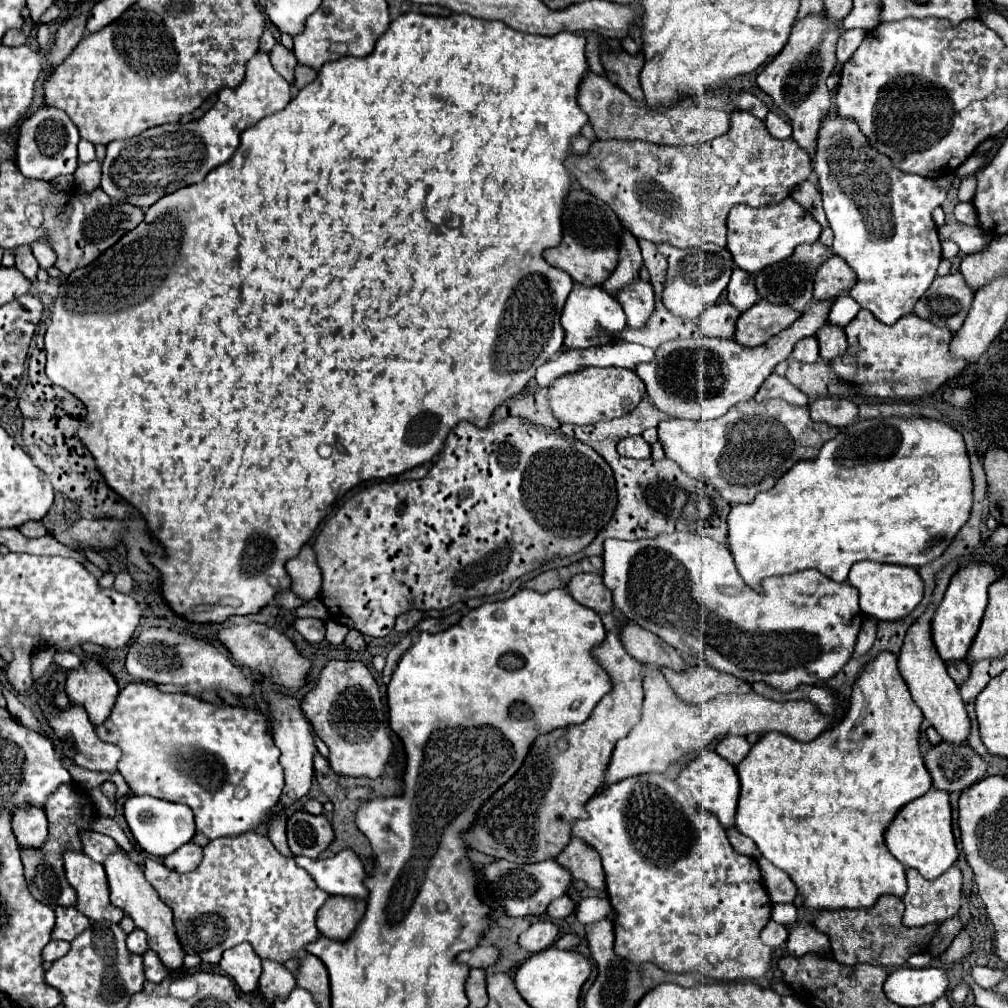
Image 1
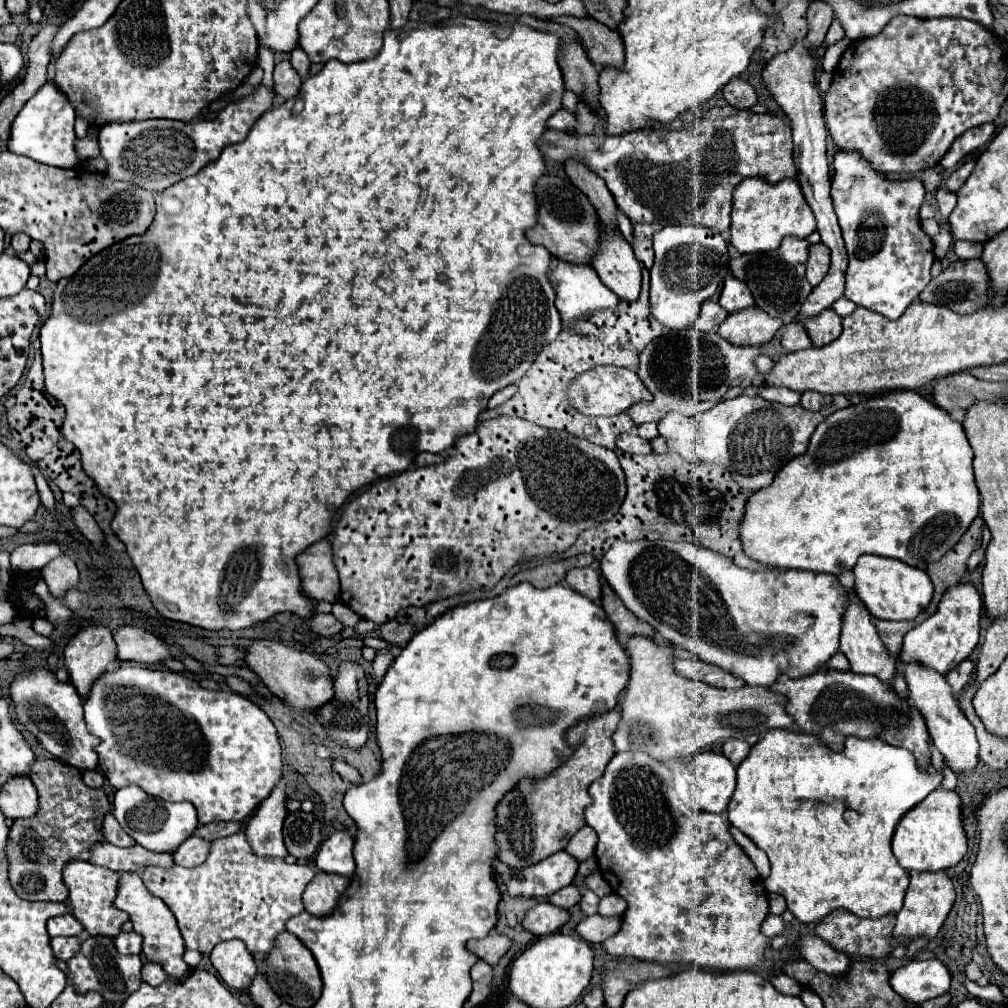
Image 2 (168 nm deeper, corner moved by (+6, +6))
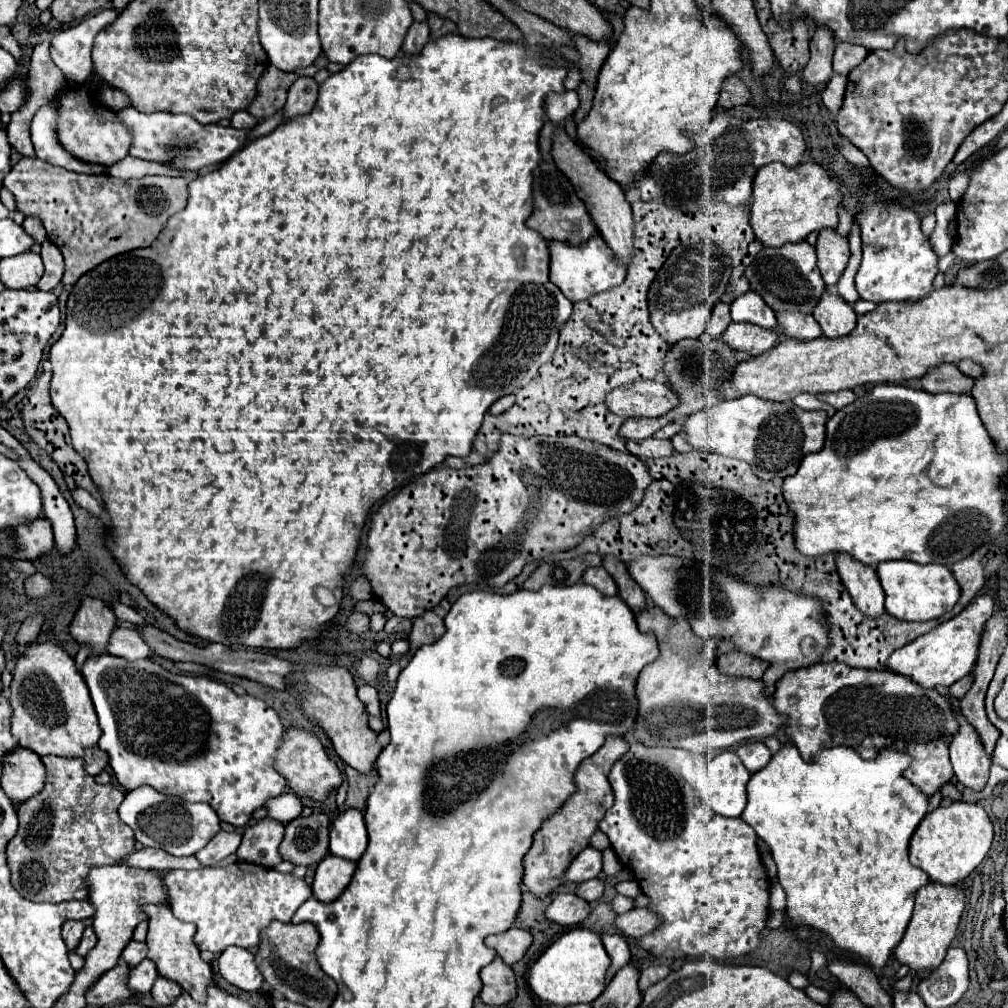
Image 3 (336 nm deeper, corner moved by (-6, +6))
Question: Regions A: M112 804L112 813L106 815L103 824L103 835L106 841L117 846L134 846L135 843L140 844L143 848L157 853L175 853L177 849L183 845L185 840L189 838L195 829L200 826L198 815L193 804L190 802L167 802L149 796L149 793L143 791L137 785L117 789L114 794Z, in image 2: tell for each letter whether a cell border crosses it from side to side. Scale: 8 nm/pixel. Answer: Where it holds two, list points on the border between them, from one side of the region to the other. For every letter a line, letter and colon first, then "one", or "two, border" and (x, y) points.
A: two, border (112, 812), (119, 825), (136, 842)

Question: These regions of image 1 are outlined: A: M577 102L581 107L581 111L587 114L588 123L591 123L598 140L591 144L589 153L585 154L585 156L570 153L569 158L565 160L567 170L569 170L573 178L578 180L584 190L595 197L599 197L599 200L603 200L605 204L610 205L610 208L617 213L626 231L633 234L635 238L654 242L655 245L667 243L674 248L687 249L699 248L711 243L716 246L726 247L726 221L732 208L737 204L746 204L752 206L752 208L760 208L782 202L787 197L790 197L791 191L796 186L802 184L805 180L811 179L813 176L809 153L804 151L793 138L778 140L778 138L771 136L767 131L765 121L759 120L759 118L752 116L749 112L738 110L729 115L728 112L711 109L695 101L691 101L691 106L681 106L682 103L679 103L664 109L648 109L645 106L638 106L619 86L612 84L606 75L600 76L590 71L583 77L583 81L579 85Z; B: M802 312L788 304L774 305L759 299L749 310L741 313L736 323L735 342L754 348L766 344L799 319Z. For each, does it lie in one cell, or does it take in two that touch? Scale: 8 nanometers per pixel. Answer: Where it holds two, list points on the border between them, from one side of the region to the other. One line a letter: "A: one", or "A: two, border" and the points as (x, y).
A: two, border (730, 115), (728, 130), (702, 143), (660, 145), (641, 139), (598, 139)
B: one

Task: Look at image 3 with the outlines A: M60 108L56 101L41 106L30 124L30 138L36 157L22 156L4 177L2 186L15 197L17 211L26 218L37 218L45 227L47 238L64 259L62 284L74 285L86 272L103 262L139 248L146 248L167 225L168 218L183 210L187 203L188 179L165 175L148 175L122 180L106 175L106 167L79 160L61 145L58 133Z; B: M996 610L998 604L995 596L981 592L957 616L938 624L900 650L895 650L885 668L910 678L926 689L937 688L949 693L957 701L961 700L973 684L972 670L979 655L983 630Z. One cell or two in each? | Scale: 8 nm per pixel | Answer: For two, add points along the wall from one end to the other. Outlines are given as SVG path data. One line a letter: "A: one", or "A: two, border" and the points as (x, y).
A: two, border (36, 157), (73, 171), (105, 174)
B: two, border (971, 674), (968, 673), (957, 679), (943, 690)

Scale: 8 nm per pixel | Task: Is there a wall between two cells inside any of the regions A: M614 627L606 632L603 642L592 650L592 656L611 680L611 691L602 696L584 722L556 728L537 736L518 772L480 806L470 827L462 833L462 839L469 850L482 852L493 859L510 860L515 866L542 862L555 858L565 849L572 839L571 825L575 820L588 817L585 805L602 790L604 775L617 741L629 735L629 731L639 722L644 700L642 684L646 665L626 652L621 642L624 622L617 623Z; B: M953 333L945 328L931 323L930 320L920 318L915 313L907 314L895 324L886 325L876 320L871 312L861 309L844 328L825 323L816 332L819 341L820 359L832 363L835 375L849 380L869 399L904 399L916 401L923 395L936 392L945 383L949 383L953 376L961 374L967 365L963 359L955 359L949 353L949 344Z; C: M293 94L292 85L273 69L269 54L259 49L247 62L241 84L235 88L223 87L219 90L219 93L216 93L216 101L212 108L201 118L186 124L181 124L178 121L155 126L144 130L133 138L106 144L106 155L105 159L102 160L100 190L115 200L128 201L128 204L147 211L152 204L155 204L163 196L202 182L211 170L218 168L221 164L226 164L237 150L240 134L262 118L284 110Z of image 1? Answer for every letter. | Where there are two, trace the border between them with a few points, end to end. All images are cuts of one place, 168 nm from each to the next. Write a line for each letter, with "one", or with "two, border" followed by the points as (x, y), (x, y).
A: one
B: two, border (844, 328), (843, 331), (847, 340), (846, 350), (831, 362)
C: one

